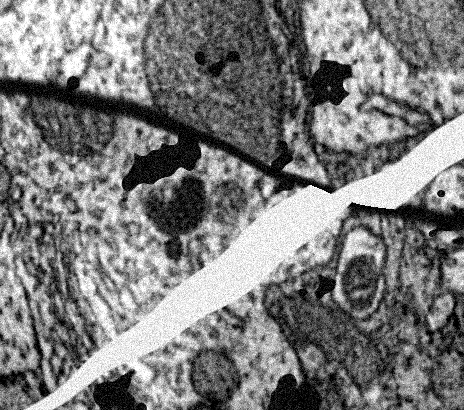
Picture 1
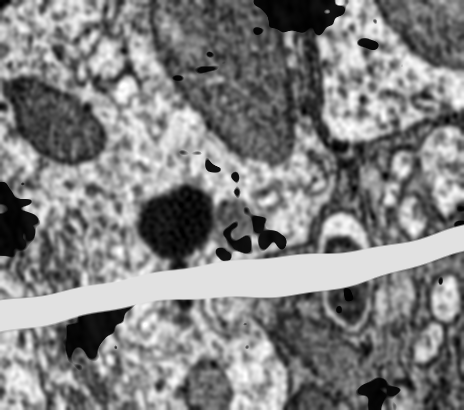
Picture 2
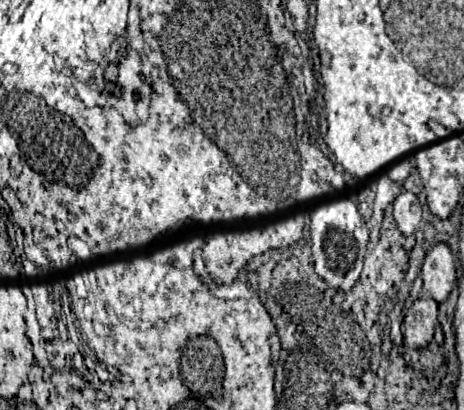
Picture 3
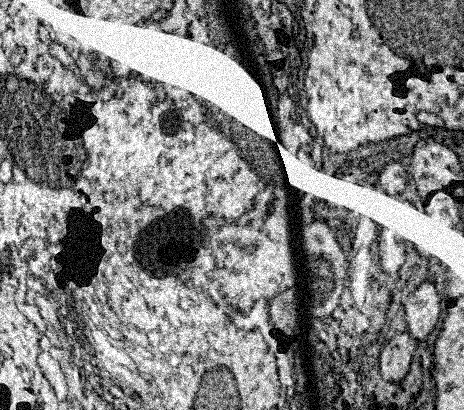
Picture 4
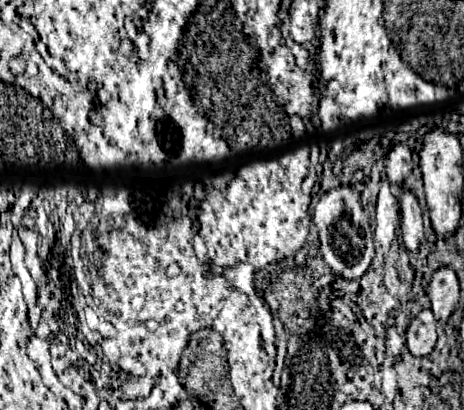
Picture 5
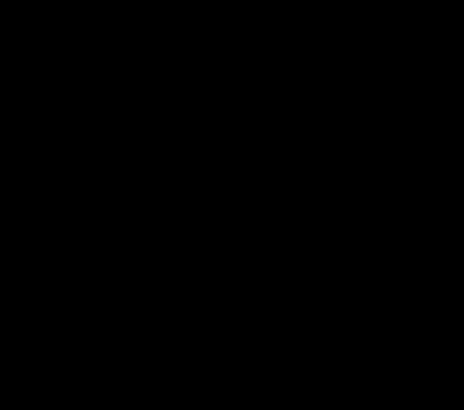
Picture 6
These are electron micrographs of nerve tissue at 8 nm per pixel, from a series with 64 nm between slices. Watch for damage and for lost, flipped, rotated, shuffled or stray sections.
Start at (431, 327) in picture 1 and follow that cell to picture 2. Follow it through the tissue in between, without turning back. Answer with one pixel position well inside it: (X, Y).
(428, 348)

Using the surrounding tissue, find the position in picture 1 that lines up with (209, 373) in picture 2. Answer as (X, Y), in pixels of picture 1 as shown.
(219, 362)

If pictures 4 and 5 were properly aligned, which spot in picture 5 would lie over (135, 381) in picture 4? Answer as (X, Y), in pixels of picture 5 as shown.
(119, 351)

